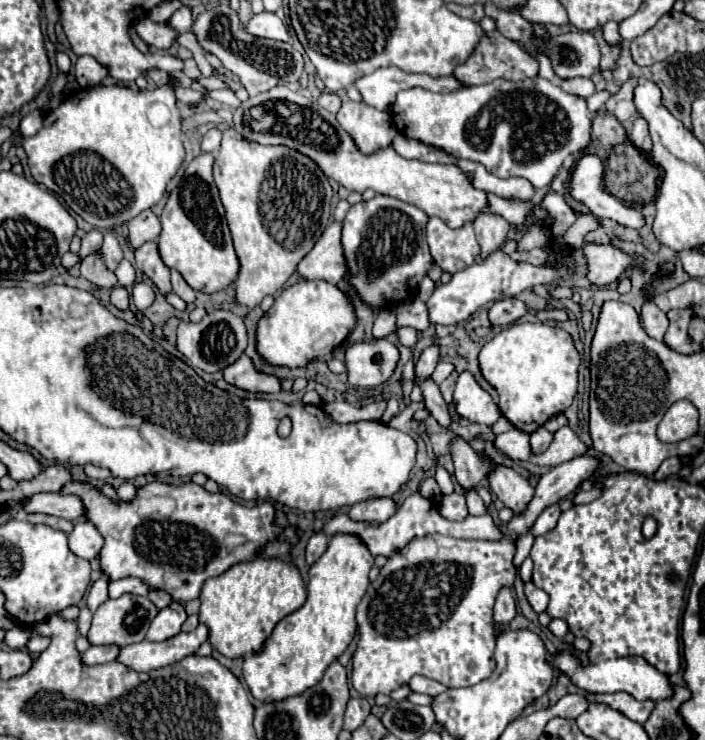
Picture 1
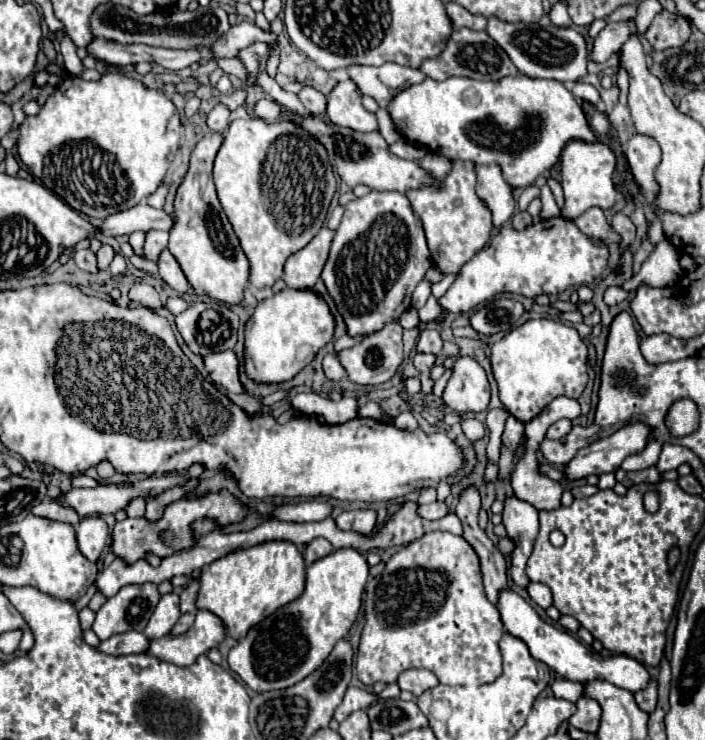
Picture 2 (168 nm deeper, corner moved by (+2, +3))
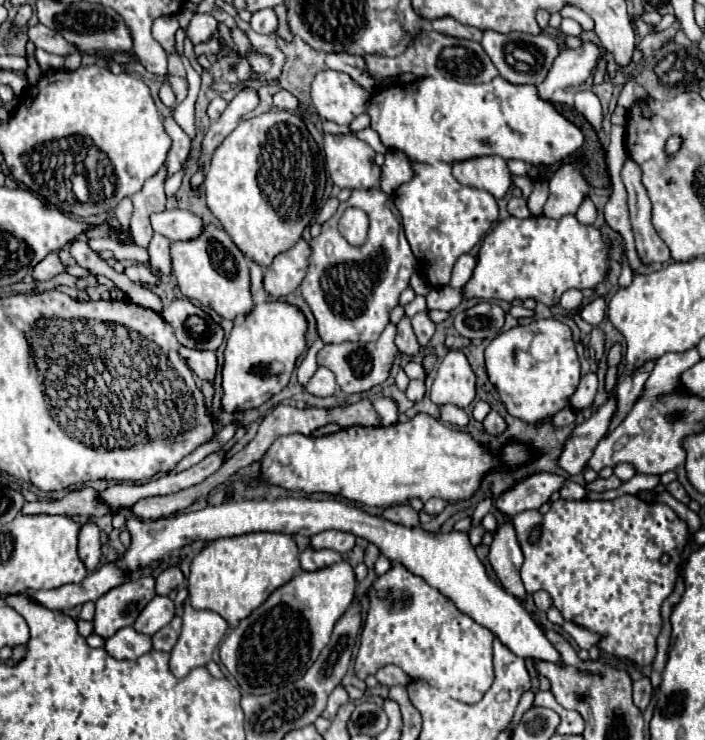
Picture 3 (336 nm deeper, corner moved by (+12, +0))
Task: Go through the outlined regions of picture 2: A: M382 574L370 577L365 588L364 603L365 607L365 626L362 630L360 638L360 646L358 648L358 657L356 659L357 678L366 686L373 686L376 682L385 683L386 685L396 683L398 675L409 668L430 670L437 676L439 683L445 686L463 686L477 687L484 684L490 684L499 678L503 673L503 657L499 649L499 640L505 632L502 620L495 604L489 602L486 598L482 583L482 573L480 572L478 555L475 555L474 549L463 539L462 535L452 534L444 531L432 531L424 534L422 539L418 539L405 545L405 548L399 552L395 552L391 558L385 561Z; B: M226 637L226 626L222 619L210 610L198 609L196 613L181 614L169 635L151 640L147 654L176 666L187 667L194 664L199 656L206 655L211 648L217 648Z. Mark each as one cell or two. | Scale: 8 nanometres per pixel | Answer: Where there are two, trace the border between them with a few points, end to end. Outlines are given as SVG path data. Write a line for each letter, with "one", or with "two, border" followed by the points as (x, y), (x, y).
A: one
B: two, border (195, 613), (193, 623), (184, 633), (169, 635)

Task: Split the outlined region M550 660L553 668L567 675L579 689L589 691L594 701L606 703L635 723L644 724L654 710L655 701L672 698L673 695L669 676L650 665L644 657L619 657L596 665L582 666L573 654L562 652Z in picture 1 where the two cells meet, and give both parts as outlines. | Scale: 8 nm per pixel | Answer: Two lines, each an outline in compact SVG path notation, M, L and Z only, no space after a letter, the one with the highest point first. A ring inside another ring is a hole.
M562 652L550 658L550 660L553 668L563 672L579 689L589 691L592 696L595 694L624 692L628 693L636 701L660 701L672 698L673 695L673 684L670 682L669 676L650 665L644 657L619 657L596 663L596 665L587 664L582 666L573 654Z
M624 692L595 694L593 699L599 703L606 703L612 709L619 711L624 717L641 724L648 720L655 706L655 701L636 701Z

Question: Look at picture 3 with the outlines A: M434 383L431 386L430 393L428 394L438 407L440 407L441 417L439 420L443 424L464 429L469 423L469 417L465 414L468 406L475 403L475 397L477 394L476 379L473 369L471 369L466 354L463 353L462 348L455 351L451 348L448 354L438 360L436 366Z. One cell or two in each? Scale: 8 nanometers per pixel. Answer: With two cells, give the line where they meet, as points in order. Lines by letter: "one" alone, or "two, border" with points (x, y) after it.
A: two, border (440, 407), (443, 404), (449, 403), (455, 404), (463, 410)

